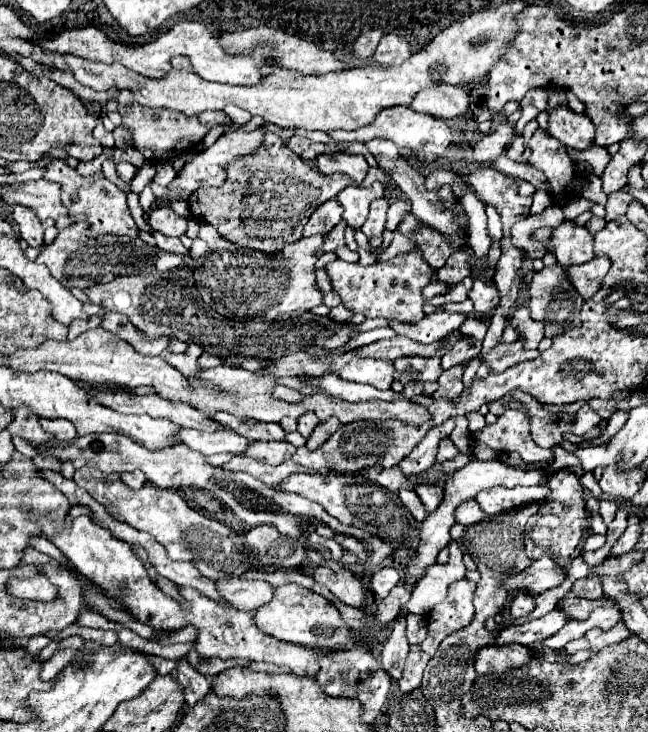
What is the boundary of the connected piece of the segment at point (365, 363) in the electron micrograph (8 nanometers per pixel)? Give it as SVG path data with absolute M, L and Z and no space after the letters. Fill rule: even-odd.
M354 358L342 370L338 370L336 376L342 380L370 384L380 390L388 390L394 380L394 366L392 361Z

